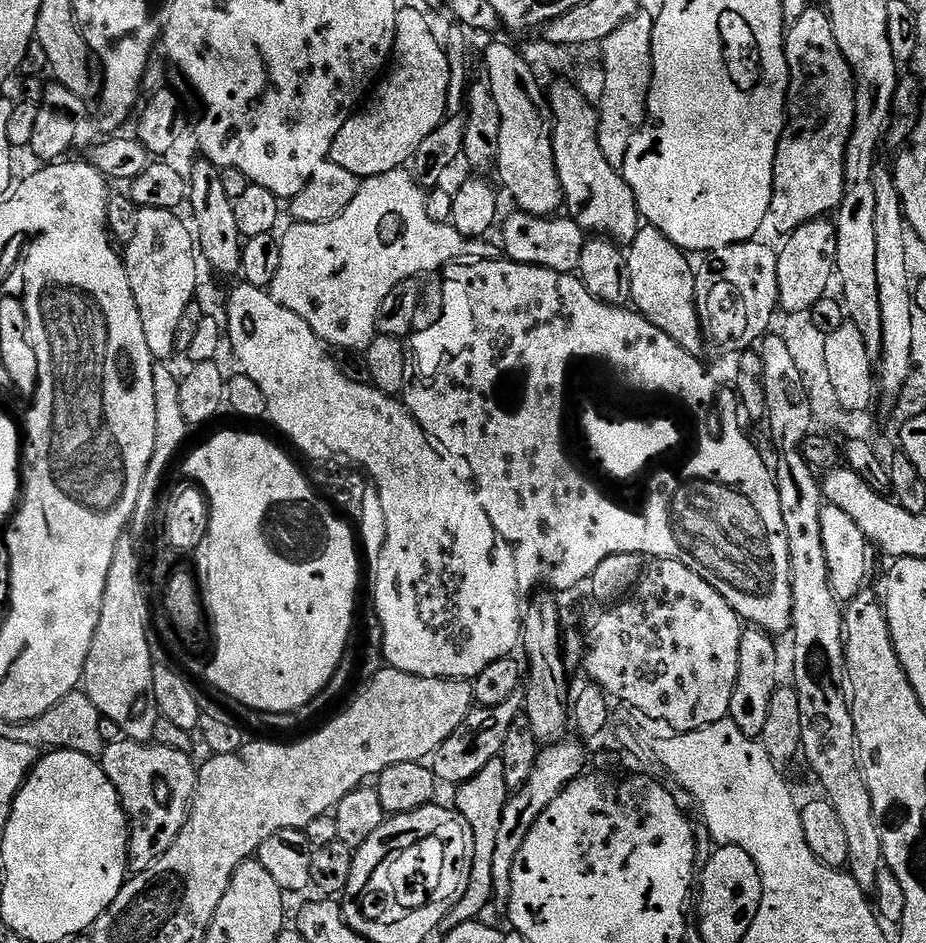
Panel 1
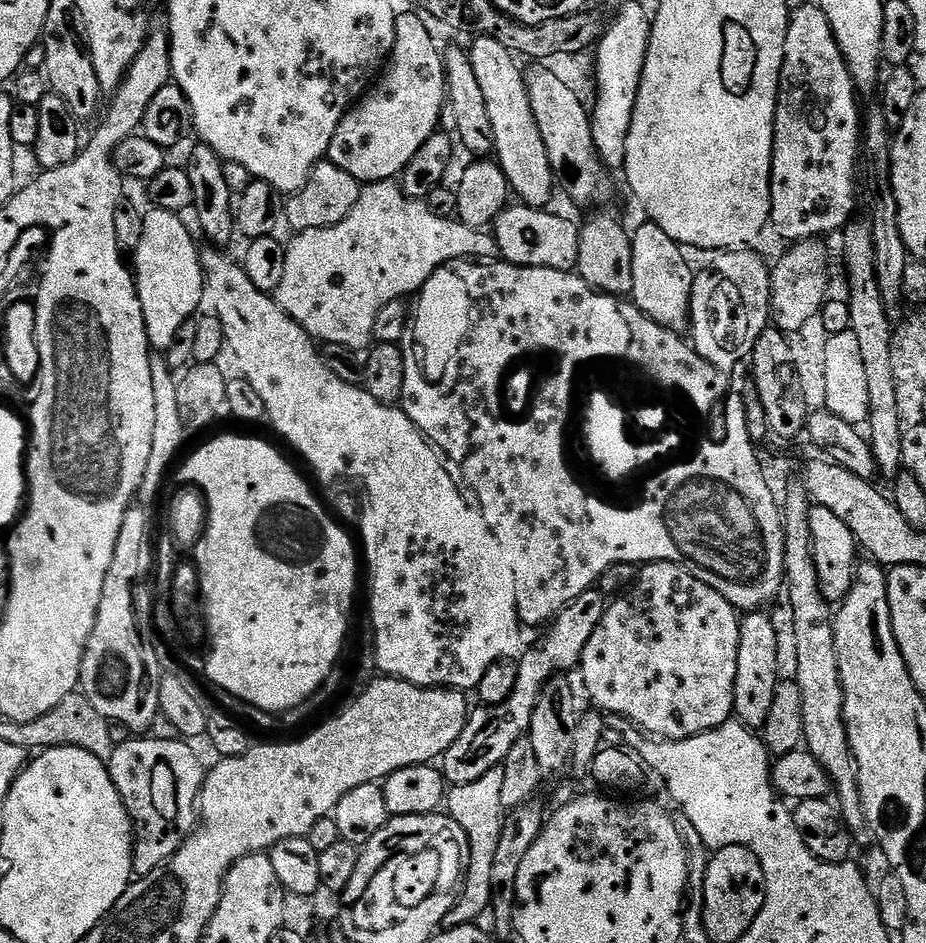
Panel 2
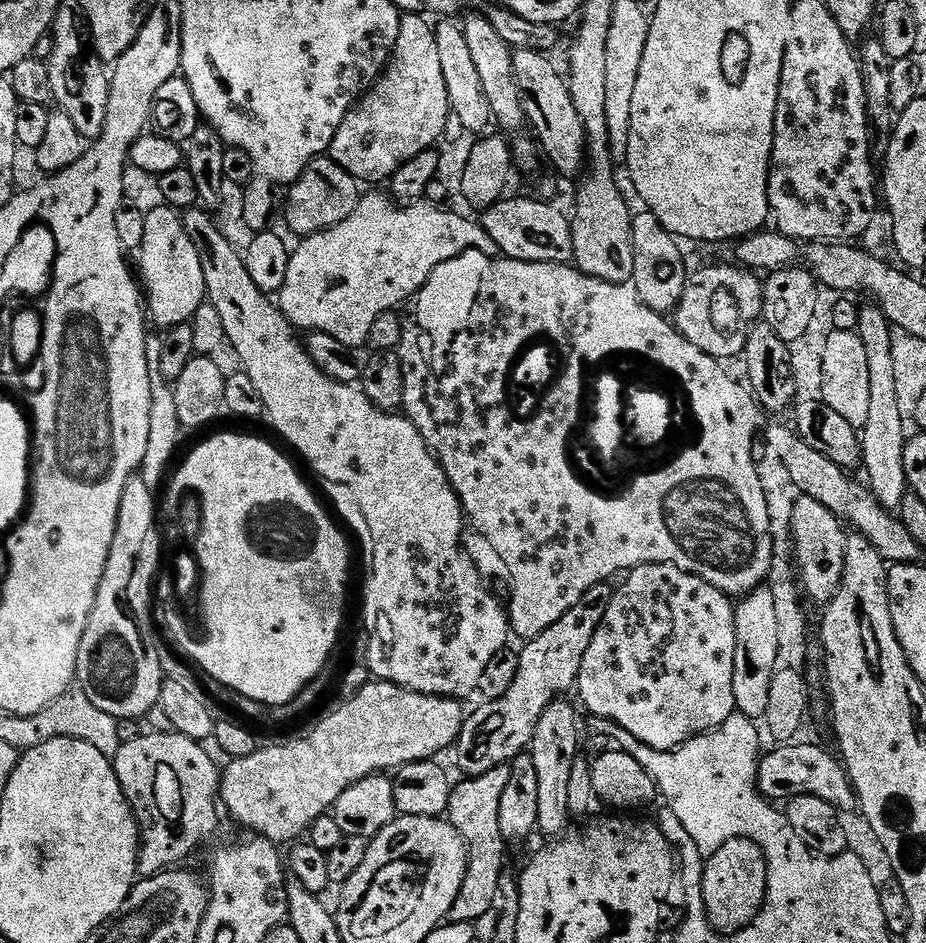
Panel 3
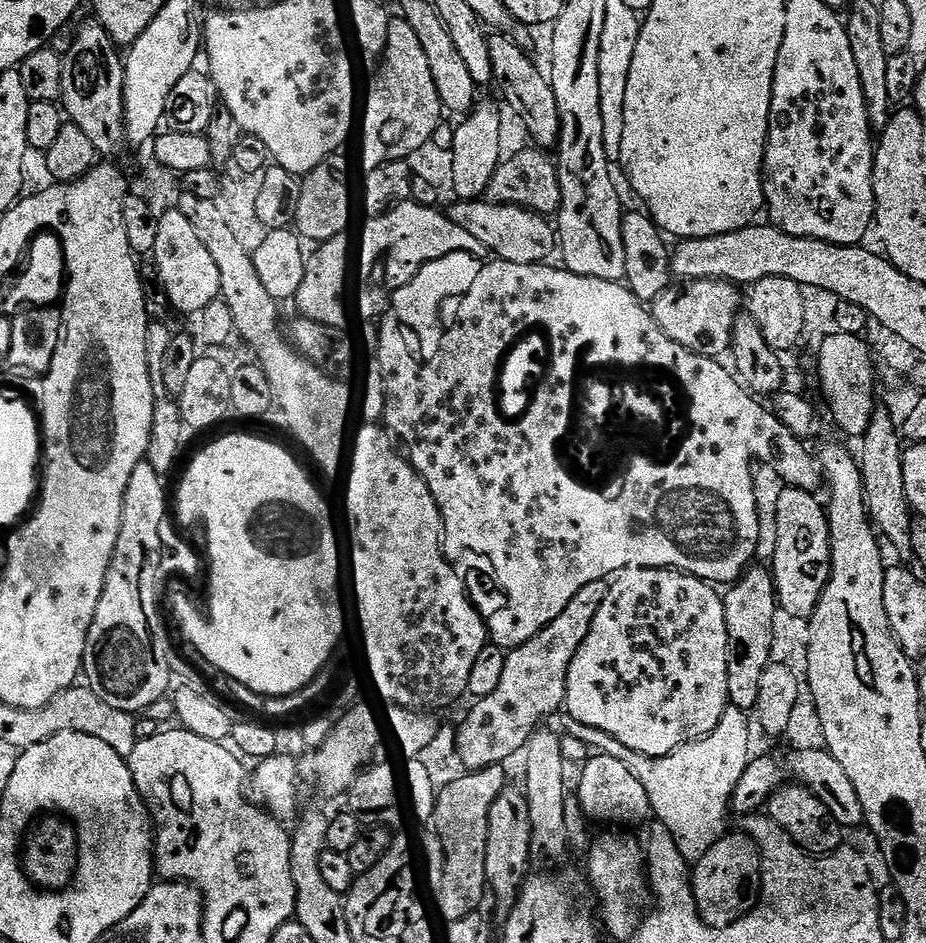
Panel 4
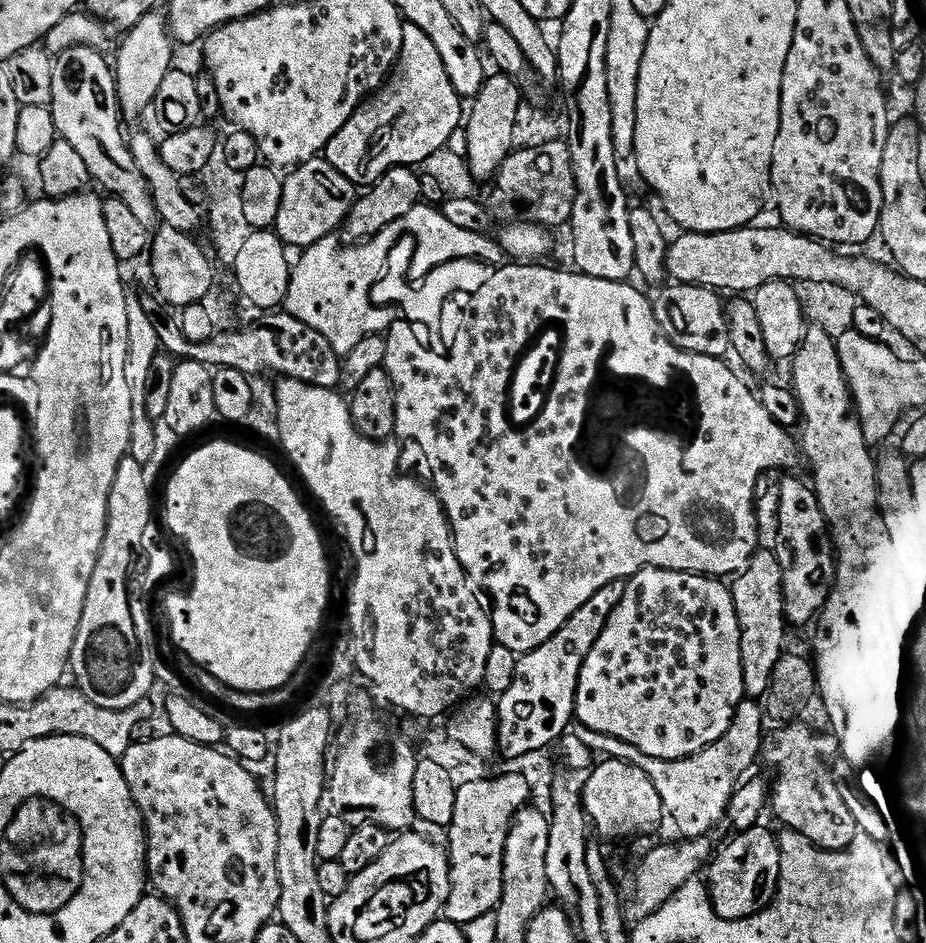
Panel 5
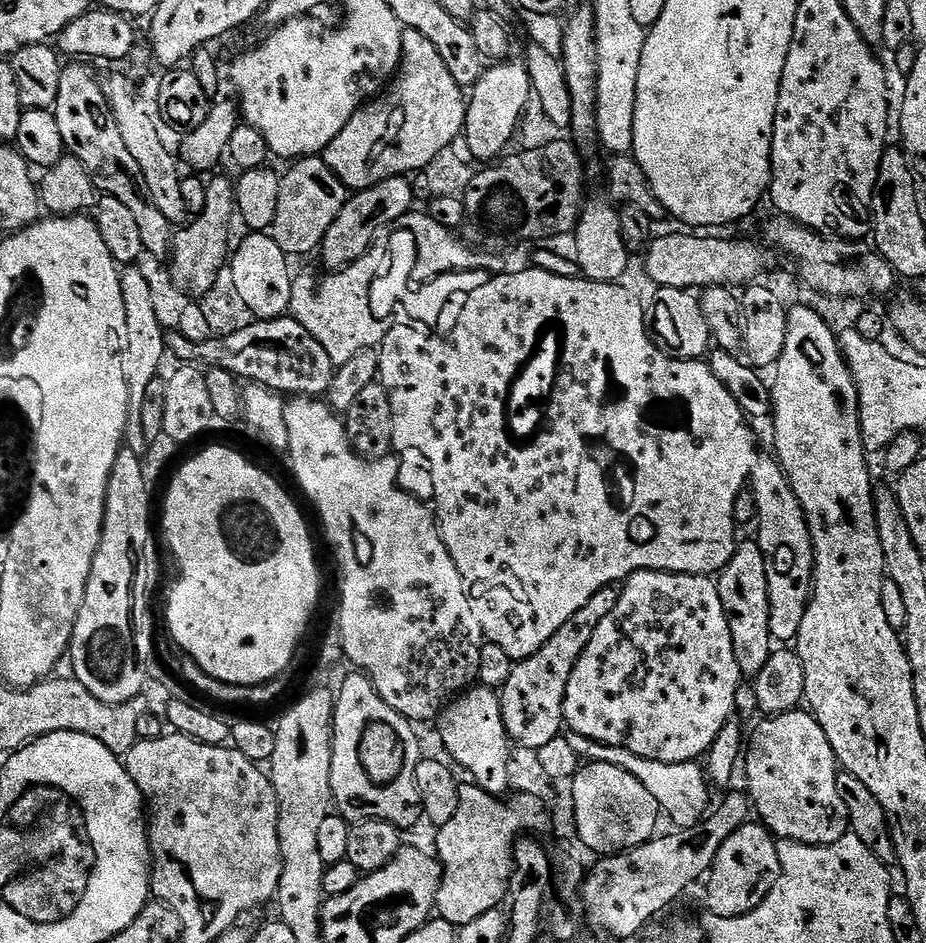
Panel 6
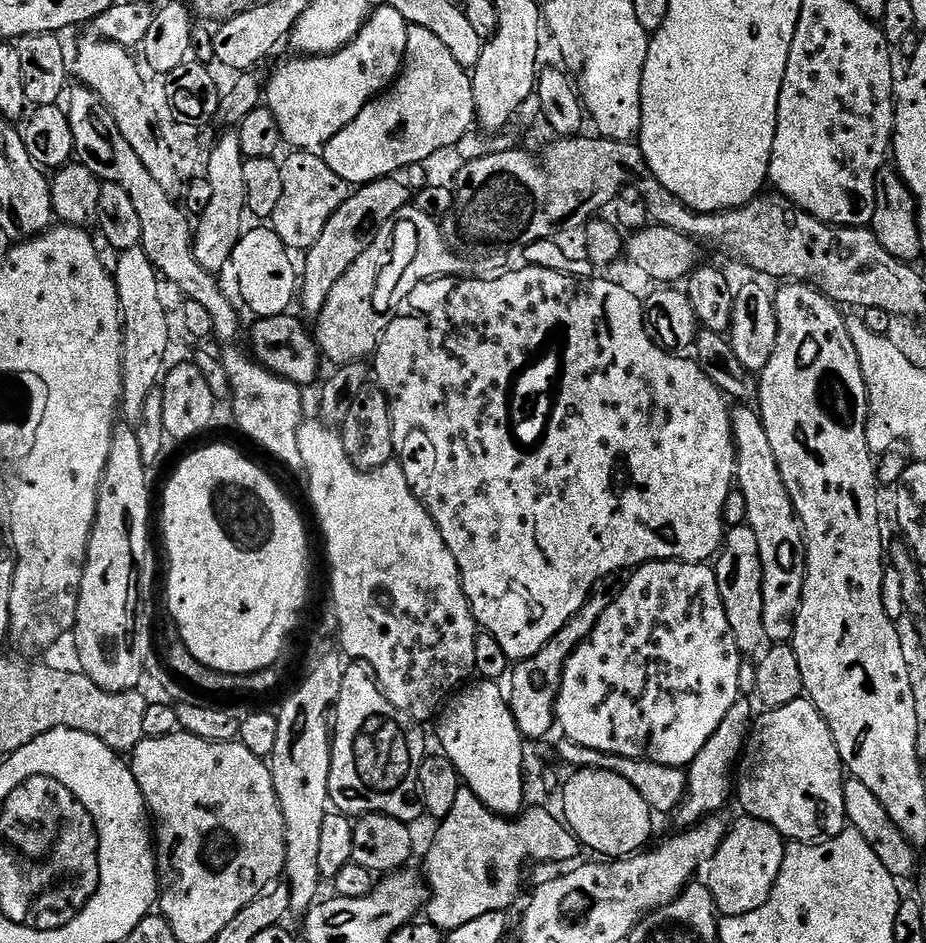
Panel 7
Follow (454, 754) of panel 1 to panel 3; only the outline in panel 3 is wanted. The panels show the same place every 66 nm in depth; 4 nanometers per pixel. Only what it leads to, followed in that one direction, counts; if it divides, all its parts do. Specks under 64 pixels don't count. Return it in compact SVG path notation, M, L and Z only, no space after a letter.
M609 583L595 584L554 626L522 646L524 648L518 654L518 671L510 689L496 700L481 703L482 706L474 713L471 711L464 721L454 748L456 762L463 775L488 773L500 764L508 764L531 745L538 718L545 712L546 706L575 685L582 658L609 608L613 591Z

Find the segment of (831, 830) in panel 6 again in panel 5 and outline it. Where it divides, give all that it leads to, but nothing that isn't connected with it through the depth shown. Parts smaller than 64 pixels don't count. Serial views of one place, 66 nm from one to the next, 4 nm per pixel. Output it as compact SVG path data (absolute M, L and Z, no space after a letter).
M788 722L767 733L762 741L762 760L780 768L776 785L770 788L770 812L789 832L802 834L825 852L841 852L854 838L854 825L835 795L824 793L828 776L824 773L824 752L820 740L801 722Z

